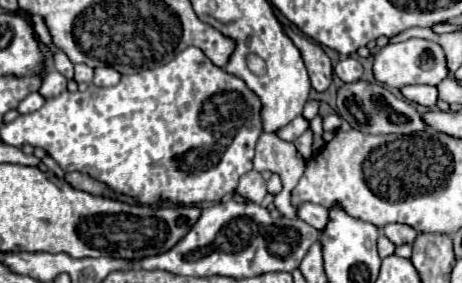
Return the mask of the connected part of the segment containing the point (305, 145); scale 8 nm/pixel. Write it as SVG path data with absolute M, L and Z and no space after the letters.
M306 130L294 144L304 158L310 158L312 156L312 130Z

